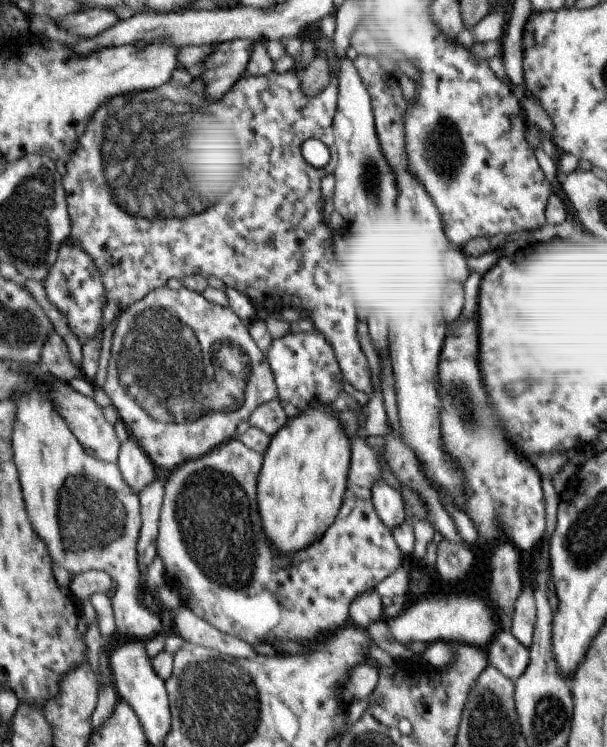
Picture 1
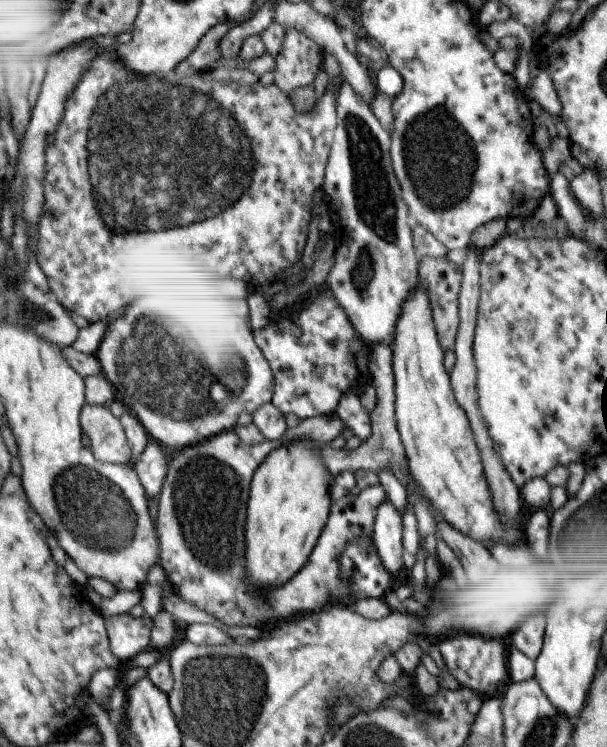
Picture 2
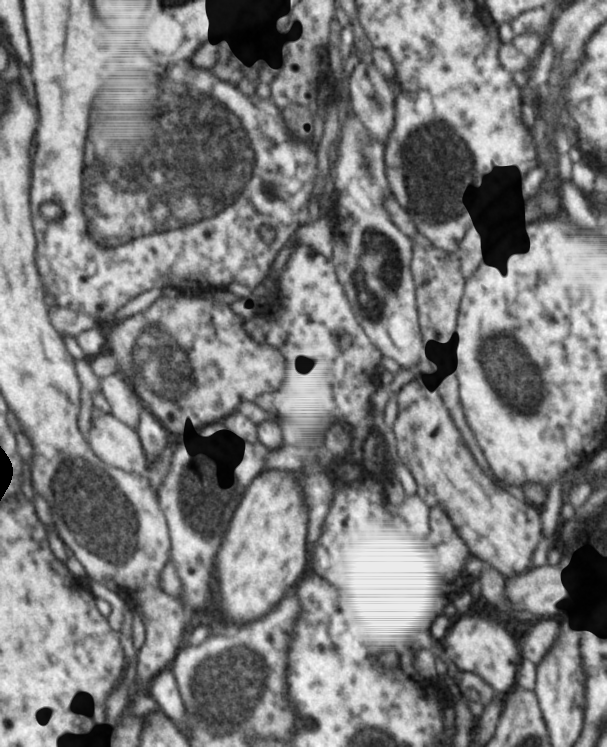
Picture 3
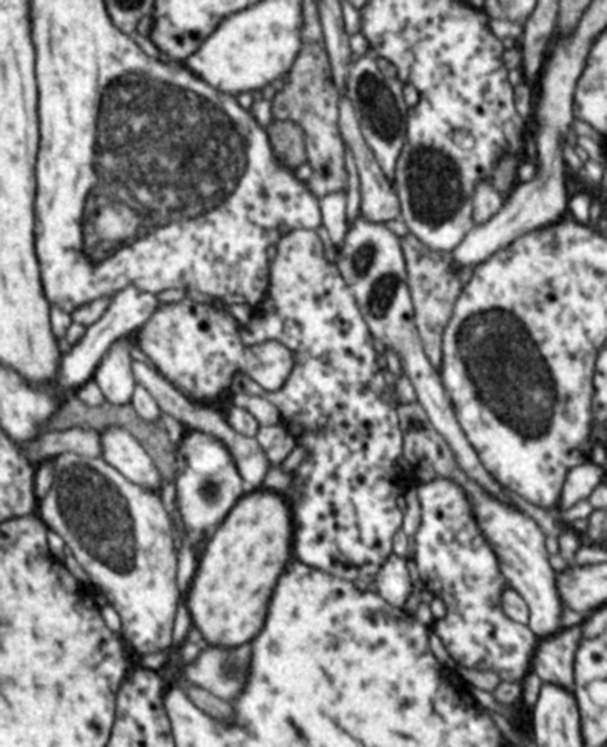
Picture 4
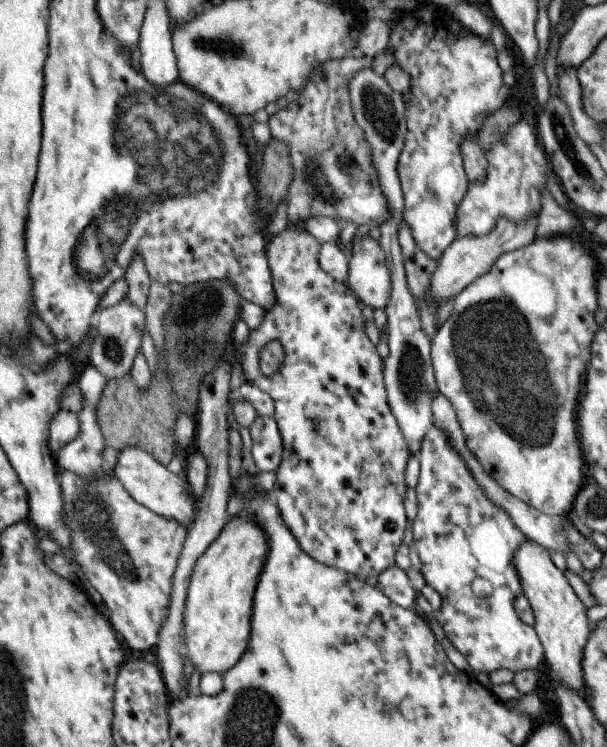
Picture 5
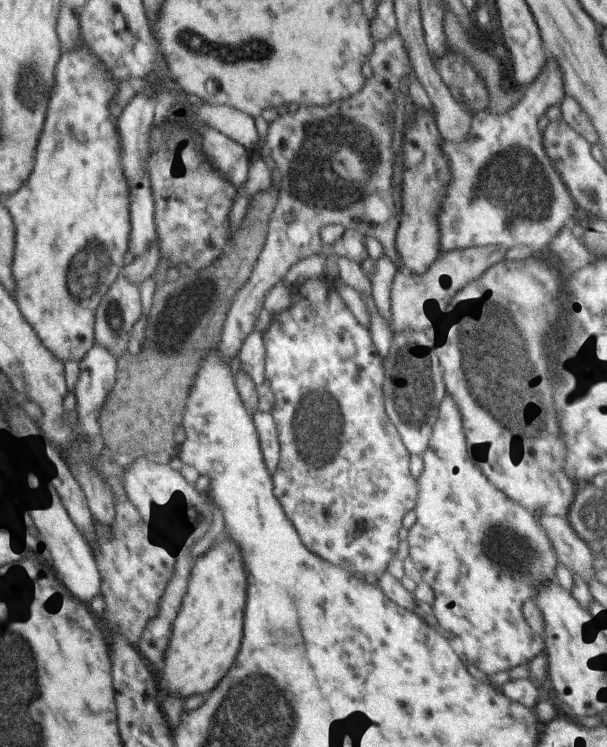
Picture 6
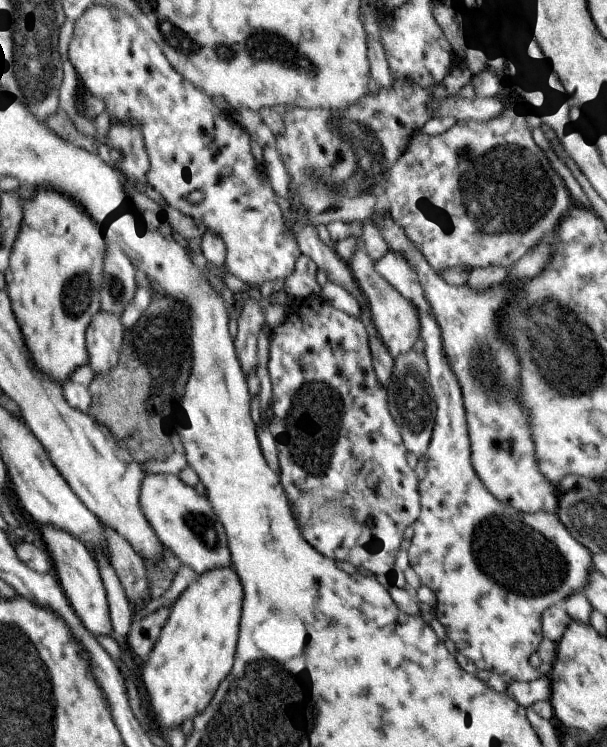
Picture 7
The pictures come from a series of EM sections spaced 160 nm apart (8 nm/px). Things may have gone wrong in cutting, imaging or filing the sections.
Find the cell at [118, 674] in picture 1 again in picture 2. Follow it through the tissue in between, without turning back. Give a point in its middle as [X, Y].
[155, 745]

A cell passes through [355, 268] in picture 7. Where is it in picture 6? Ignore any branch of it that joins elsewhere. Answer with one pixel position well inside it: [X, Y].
[417, 302]

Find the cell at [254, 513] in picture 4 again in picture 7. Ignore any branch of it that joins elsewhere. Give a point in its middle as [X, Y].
[194, 653]

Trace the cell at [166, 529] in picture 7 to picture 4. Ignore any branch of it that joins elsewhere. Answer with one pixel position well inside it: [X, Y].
[120, 449]

